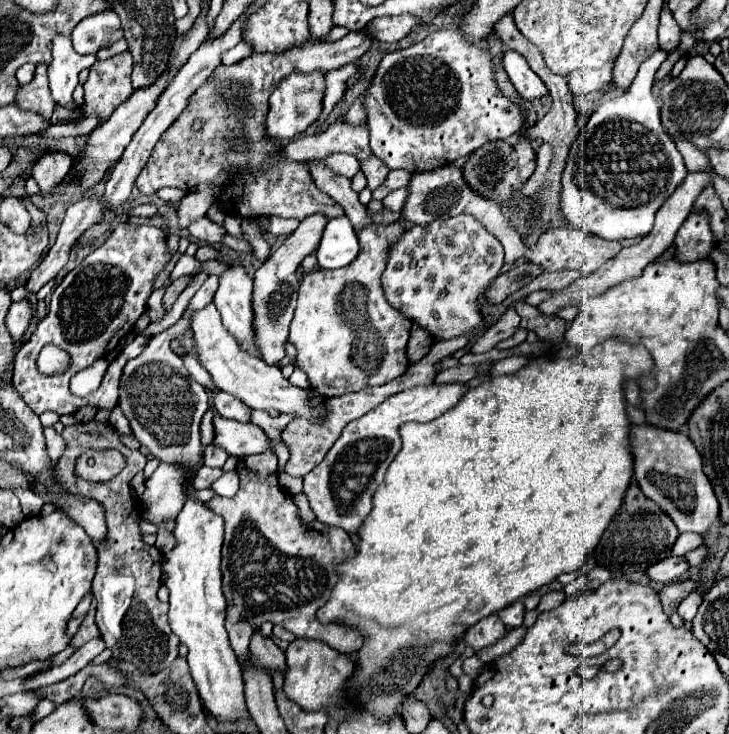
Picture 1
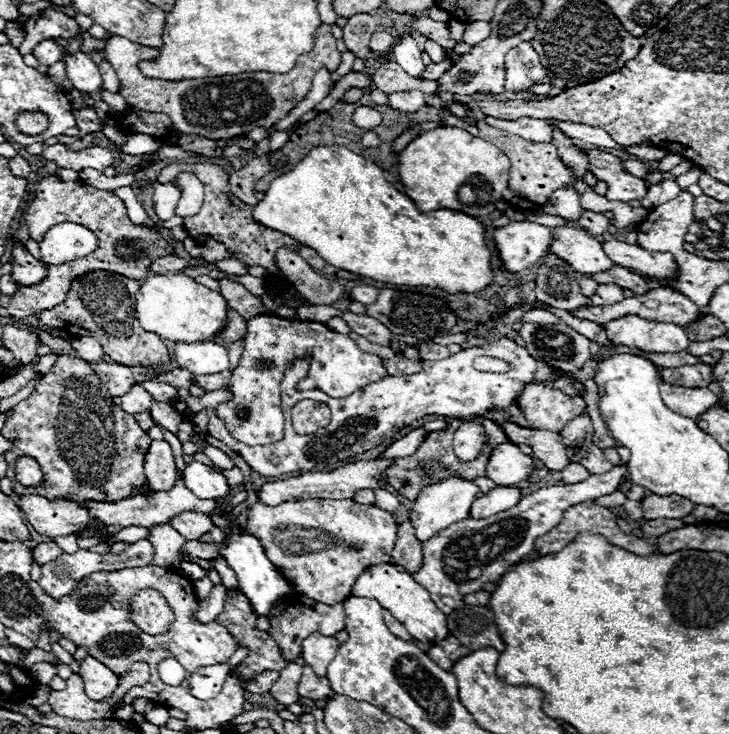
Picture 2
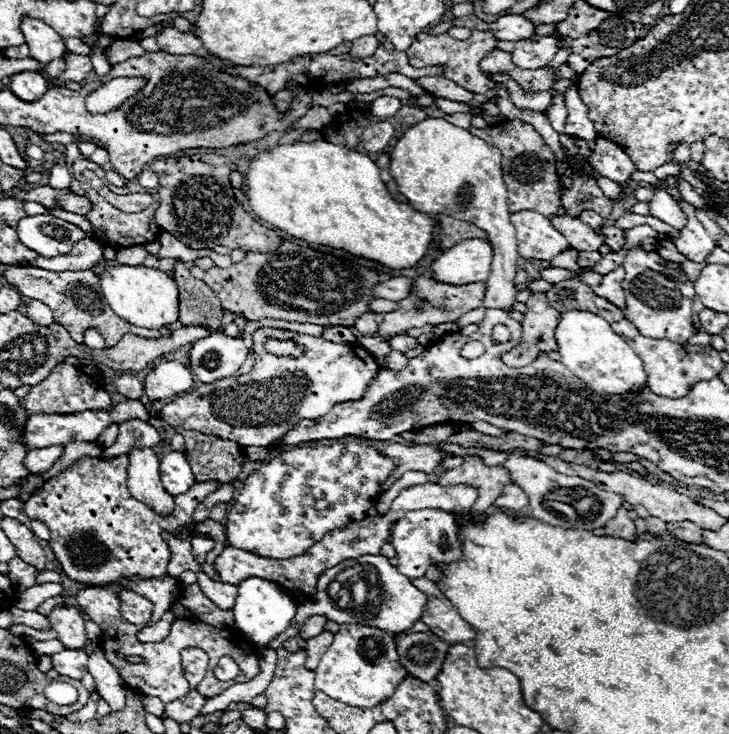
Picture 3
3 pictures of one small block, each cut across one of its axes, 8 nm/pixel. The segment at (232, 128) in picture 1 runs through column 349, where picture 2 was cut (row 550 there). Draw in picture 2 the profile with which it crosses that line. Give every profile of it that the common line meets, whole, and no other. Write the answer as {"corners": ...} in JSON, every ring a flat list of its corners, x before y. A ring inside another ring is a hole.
{"corners":[[44,542,44,544,38,544,32,552,34,552,34,560,42,566,46,562,56,560,62,554,62,548,56,542]]}

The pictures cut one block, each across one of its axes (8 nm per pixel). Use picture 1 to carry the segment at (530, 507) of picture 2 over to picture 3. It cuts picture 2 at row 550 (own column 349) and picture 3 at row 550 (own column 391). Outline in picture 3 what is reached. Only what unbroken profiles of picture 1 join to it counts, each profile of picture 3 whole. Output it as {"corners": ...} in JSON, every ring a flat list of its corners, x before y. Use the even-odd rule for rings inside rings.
{"corners":[[412,510,404,518,400,518,392,528,392,546,398,552,398,570,410,580,422,578,426,570,434,564,450,564,462,558,462,542,460,542,460,520,442,510]]}

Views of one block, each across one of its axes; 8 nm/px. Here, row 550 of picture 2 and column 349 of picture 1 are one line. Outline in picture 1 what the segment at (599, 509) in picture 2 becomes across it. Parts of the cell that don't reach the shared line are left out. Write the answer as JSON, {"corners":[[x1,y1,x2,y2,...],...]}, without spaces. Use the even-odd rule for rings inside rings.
{"corners":[[272,450,254,456,240,456,236,464,236,472,240,478,240,490,232,498,214,496,206,502,212,512,224,518,224,546,222,546,222,588,228,602,226,614,226,630,230,636,230,644,238,658,244,658,248,652,250,636,254,628,260,628,264,622,282,624,294,636,300,638,316,638,338,652,350,654,362,646,362,636,350,628,340,624,320,624,316,618,318,608,326,604,330,598,330,590,338,582,338,574,334,566,350,560,354,556,354,544,350,536,342,528,324,526,324,532,316,532,310,526,304,526,298,518,298,508,292,502,292,494,278,486,278,460]]}

